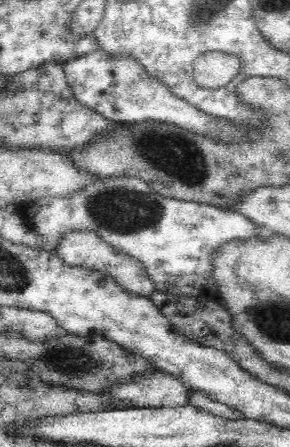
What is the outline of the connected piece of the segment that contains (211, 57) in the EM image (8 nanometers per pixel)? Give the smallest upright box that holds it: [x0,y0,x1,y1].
[192,52,241,87]

